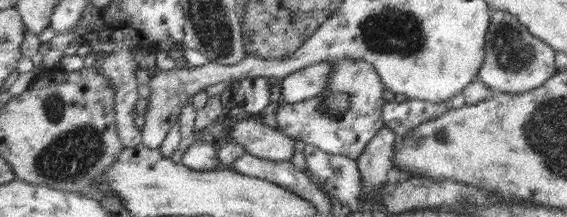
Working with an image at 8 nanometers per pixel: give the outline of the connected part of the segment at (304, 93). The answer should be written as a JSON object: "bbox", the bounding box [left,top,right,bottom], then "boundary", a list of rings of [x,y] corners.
{"bbox":[281,60,334,106],"boundary":[[[329,60],[296,70],[281,80],[281,97],[289,106],[311,100],[326,89],[333,71],[334,68]]]}

